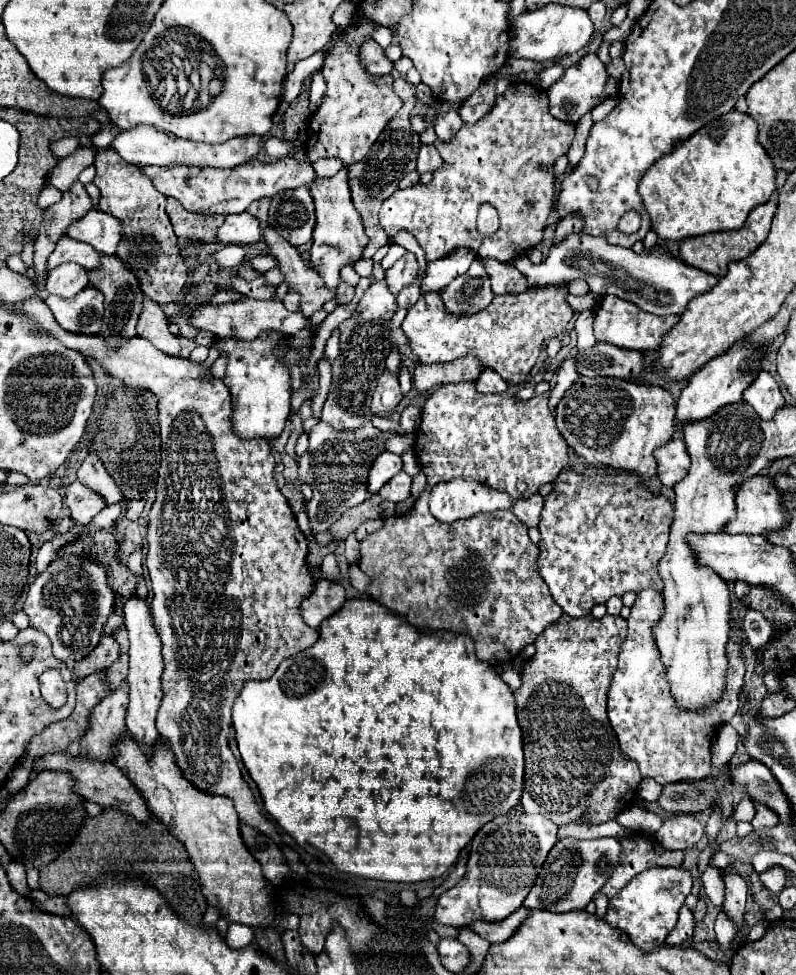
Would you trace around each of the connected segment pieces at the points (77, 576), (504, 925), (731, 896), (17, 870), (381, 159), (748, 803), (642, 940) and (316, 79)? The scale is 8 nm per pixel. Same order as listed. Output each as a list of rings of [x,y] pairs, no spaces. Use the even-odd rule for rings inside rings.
[[[83,553],[63,555],[49,563],[29,587],[23,611],[31,627],[43,631],[53,643],[53,655],[61,661],[73,663],[87,657],[103,635],[105,621],[113,613],[115,593],[111,589],[109,567]]]
[[[521,907],[517,909],[513,915],[509,915],[507,919],[503,921],[495,921],[495,923],[487,923],[487,921],[475,921],[471,925],[471,929],[481,935],[483,939],[487,939],[491,945],[497,945],[497,943],[505,943],[505,939],[509,939],[515,929],[529,917],[529,909],[527,907]]]
[[[725,873],[725,903],[723,911],[737,923],[737,927],[743,927],[743,913],[745,913],[745,899],[747,899],[747,883],[739,873]]]
[[[11,861],[7,869],[7,877],[11,883],[11,886],[21,896],[29,894],[30,889],[28,888],[26,873],[23,864]]]
[[[397,77],[395,79],[395,93],[405,101],[403,109],[387,123],[387,127],[379,135],[377,143],[371,147],[369,155],[363,161],[353,163],[353,165],[347,167],[349,169],[351,197],[353,197],[353,203],[355,203],[357,211],[363,217],[363,225],[365,225],[367,235],[369,235],[369,245],[363,251],[363,259],[371,259],[377,253],[377,249],[381,249],[383,245],[389,245],[389,237],[387,237],[385,229],[381,229],[381,225],[379,225],[377,211],[379,211],[383,199],[397,191],[397,183],[409,171],[415,171],[415,165],[417,165],[417,149],[421,145],[419,135],[411,129],[411,123],[409,123],[409,113],[411,113],[411,109],[415,105],[415,85],[407,83],[403,77]]]
[[[745,795],[745,797],[739,801],[737,809],[735,809],[735,819],[737,819],[737,821],[751,821],[753,817],[755,817],[755,805],[753,805],[753,801]]]
[[[653,867],[637,877],[633,877],[611,901],[607,907],[605,921],[609,921],[611,927],[621,929],[639,949],[653,951],[661,943],[665,943],[665,937],[671,933],[671,929],[677,923],[679,909],[685,903],[685,897],[691,893],[693,881],[691,871],[677,867],[677,869],[661,869]]]
[[[315,71],[313,73],[313,83],[311,83],[311,89],[309,89],[309,99],[311,99],[309,109],[311,111],[317,111],[317,107],[321,105],[323,93],[325,93],[325,79],[323,79],[321,71]]]

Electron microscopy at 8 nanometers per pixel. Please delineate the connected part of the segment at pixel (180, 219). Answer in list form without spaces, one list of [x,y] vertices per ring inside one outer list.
[[[167,197],[167,215],[175,227],[175,235],[179,239],[179,245],[187,245],[191,241],[217,241],[215,233],[223,215],[197,215],[187,211],[179,201],[173,197]]]

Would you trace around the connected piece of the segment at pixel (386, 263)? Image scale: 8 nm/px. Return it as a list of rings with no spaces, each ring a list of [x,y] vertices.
[[[389,245],[389,253],[383,257],[383,261],[381,261],[381,265],[383,265],[383,269],[389,269],[397,259],[401,259],[401,255],[405,255],[405,249],[401,247],[401,245]]]

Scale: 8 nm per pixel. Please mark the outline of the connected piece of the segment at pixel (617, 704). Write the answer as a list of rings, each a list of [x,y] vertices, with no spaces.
[[[647,589],[637,595],[637,601],[631,607],[629,635],[621,645],[619,669],[609,687],[607,699],[607,715],[613,731],[617,733],[617,741],[621,751],[637,761],[641,775],[651,777],[657,783],[665,785],[671,781],[695,781],[703,779],[711,771],[711,739],[721,723],[729,723],[739,705],[739,693],[743,687],[745,665],[739,651],[739,641],[743,633],[733,625],[731,619],[731,637],[727,645],[729,671],[727,671],[727,687],[725,697],[705,713],[681,713],[675,709],[675,703],[669,695],[665,669],[661,665],[651,627],[661,617],[663,599],[659,591]]]

